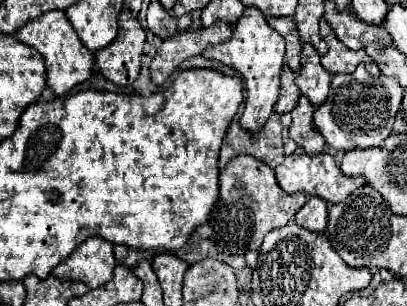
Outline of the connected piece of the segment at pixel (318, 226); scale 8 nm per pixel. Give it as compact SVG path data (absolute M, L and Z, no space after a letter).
M308 197L304 207L296 213L296 223L310 231L322 233L328 223L328 205L324 203L324 199Z

